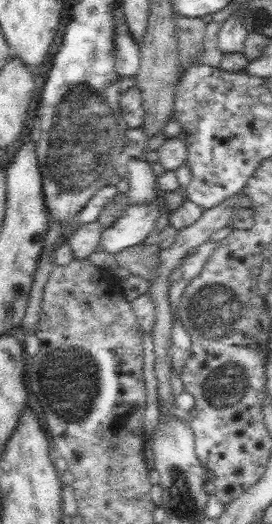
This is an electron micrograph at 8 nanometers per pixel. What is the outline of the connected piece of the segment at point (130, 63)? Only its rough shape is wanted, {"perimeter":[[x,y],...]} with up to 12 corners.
{"perimeter":[[129,30],[114,36],[115,72],[134,79],[140,45]]}

